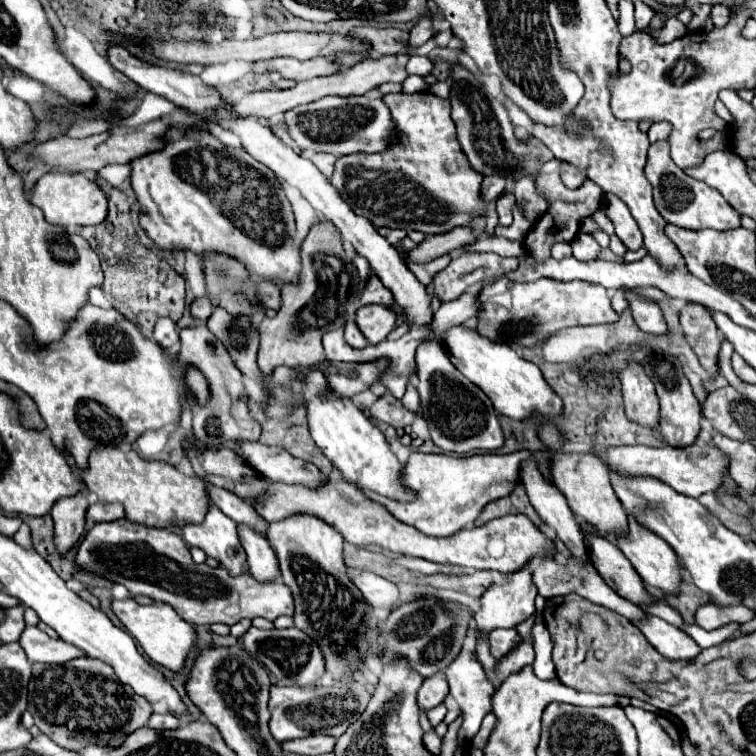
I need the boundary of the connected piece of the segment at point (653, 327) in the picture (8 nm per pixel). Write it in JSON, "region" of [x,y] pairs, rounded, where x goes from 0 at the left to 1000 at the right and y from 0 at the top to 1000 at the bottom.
{"region":[[[831,386],[831,402],[836,407],[839,423],[847,431],[847,437],[860,439],[860,442],[878,442],[881,439],[881,426],[876,421],[873,407],[865,399]]]}

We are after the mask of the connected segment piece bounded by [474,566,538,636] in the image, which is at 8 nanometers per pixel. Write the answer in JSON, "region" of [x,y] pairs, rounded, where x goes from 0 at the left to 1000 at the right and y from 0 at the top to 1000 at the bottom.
{"region":[[[693,749],[688,757],[677,759],[677,767],[672,772],[651,772],[640,788],[635,791],[635,807],[627,815],[630,823],[630,836],[646,841],[646,836],[656,833],[656,831],[683,831],[683,825],[693,823],[696,817],[701,817],[706,812],[706,791],[709,791],[709,775],[701,765],[701,754],[698,749]]]}

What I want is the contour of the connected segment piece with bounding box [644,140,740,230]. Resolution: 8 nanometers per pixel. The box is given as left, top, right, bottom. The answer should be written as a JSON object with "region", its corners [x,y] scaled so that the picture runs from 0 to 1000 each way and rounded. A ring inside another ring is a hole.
{"region":[[[881,185],[865,188],[860,193],[852,230],[865,249],[865,270],[881,294],[913,304],[926,304],[926,302],[963,304],[979,299],[979,283],[958,265],[958,259],[947,249],[939,249],[929,238],[910,233],[905,225],[899,225],[892,217],[886,206],[886,190]]]}

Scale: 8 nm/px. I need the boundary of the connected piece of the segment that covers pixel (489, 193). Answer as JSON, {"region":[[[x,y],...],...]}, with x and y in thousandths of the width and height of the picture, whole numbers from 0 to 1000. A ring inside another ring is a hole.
{"region":[[[643,233],[640,238],[638,238],[638,265],[646,270],[646,267],[651,267],[653,262],[659,262],[664,254],[667,254],[667,243],[669,243],[669,238],[664,235],[664,233]]]}

